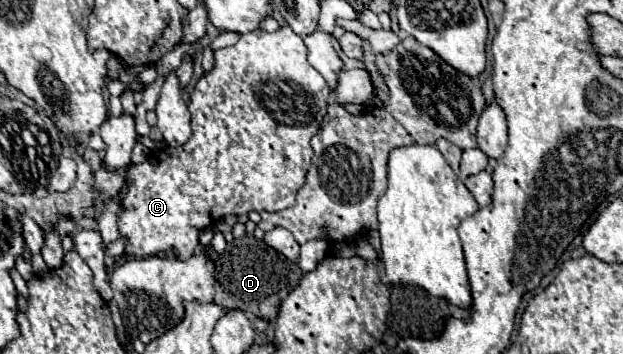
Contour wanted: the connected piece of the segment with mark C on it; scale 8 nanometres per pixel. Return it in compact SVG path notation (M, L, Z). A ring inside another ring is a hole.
M288 25L280 27L274 33L268 33L264 29L256 29L252 33L240 35L240 41L236 45L218 49L214 53L214 69L210 73L204 73L196 81L194 91L190 95L190 105L188 105L188 111L192 115L192 137L190 137L190 141L184 143L184 145L180 145L180 147L166 147L166 149L154 153L148 161L144 161L140 165L132 165L128 169L128 175L126 175L128 193L122 199L124 211L120 211L120 223L118 223L120 233L128 239L126 251L130 255L136 255L136 257L148 257L148 255L156 255L158 251L176 249L178 255L180 255L180 259L188 259L188 257L192 257L192 253L196 249L196 245L190 245L190 227L196 227L198 231L202 231L204 227L214 225L224 215L246 215L248 211L258 211L260 213L260 211L280 211L280 209L292 207L298 189L304 185L304 175L308 173L310 157L312 157L310 139L320 129L320 123L322 123L322 119L326 115L328 99L330 99L330 87L328 87L328 83L306 61L306 47L302 43L302 37L296 35Z

